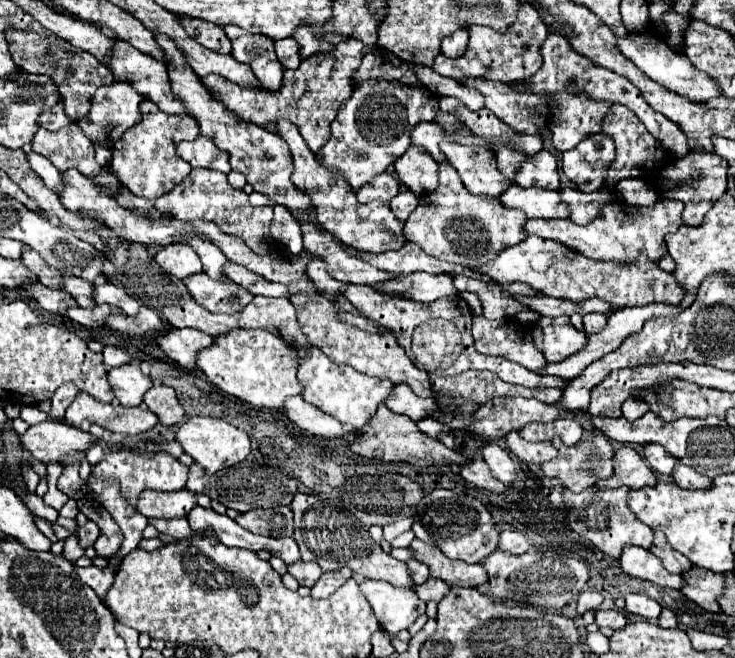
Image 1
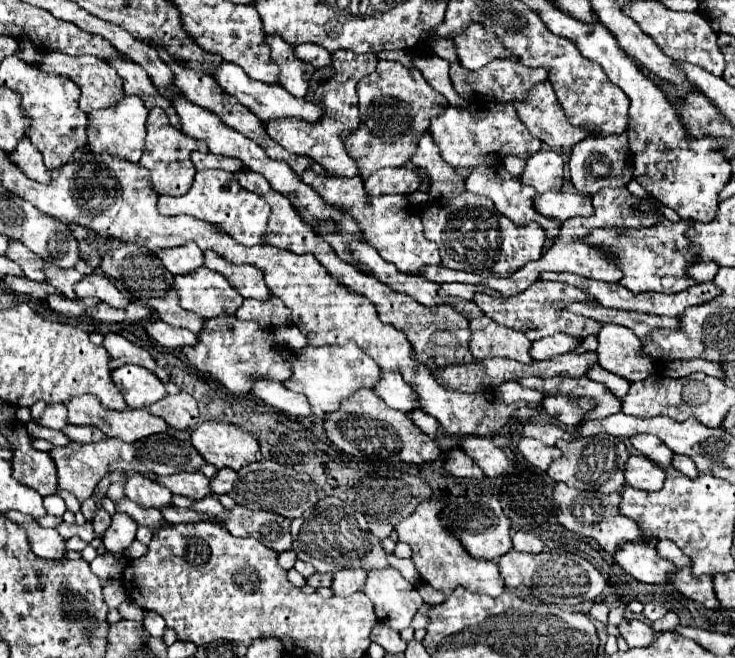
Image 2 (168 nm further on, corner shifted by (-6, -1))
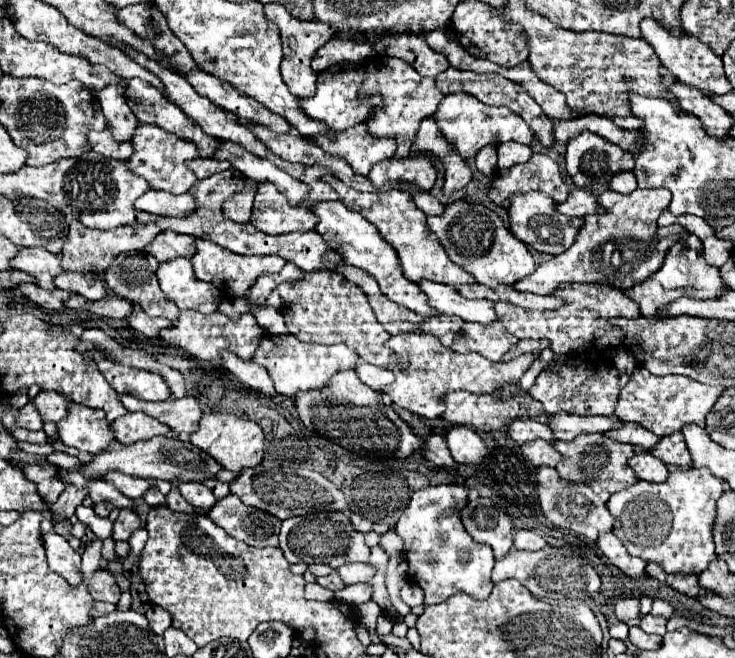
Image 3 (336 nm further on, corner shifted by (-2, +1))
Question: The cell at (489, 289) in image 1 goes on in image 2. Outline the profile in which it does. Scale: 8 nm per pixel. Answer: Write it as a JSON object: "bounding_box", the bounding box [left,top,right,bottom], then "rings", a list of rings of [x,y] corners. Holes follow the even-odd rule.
{"bounding_box":[474,281,602,341],"rings":[[[538,281],[534,283],[530,289],[526,289],[524,293],[520,295],[514,295],[514,297],[508,297],[508,299],[502,299],[502,297],[490,297],[486,293],[478,293],[476,299],[474,299],[480,309],[490,317],[494,319],[496,323],[500,325],[506,325],[510,329],[518,329],[520,333],[524,333],[530,341],[536,341],[536,339],[542,339],[546,335],[554,335],[554,333],[570,333],[572,337],[578,337],[580,341],[586,339],[588,335],[598,335],[600,329],[602,329],[602,323],[596,323],[592,319],[586,319],[586,317],[580,317],[580,315],[574,315],[566,309],[568,303],[574,303],[574,301],[590,301],[592,305],[598,305],[596,301],[592,301],[590,295],[586,295],[584,291],[572,287],[572,285],[564,285],[564,283],[554,283],[554,281]]]}

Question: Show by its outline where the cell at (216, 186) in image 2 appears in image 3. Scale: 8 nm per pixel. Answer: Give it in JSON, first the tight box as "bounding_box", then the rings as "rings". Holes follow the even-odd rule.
{"bounding_box":[134,189,196,217],"rings":[[[150,189],[142,197],[136,199],[134,207],[148,211],[148,213],[164,215],[164,217],[186,217],[186,215],[194,213],[196,201],[190,191],[182,193],[182,195],[172,195],[166,191]]]}

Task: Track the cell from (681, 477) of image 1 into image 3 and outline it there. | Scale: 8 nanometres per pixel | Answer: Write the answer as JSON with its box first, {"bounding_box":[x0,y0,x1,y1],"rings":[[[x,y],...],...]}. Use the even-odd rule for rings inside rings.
{"bounding_box":[652,433,692,467],"rings":[[[672,433],[668,437],[662,437],[658,441],[658,447],[652,451],[652,455],[662,459],[666,465],[692,467],[690,453],[686,451],[686,445],[682,443],[682,435],[680,433]]]}

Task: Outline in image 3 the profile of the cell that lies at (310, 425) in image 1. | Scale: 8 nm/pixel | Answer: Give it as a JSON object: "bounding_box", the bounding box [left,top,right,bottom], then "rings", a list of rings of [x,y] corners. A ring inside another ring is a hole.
{"bounding_box":[224,353,276,397],"rings":[[[224,353],[224,367],[236,375],[246,387],[266,395],[266,397],[276,397],[276,389],[272,385],[272,379],[268,377],[266,369],[254,361],[250,363],[244,363],[240,357],[232,355],[232,353]]]}

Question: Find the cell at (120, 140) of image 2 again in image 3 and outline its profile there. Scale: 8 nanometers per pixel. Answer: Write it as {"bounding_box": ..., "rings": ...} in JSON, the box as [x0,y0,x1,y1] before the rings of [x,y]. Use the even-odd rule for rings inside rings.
{"bounding_box":[88,127,134,161],"rings":[[[106,127],[104,131],[88,133],[88,141],[96,153],[102,153],[104,157],[110,157],[110,159],[126,161],[134,153],[132,141],[130,139],[128,141],[116,141],[112,135],[112,127]]]}

